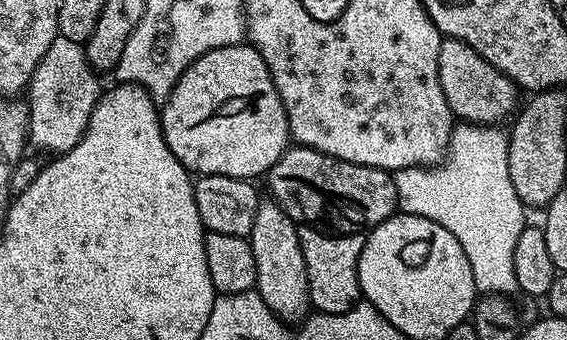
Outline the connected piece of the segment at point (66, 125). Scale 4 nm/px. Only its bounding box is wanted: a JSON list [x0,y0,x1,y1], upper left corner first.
[28,34,102,153]

